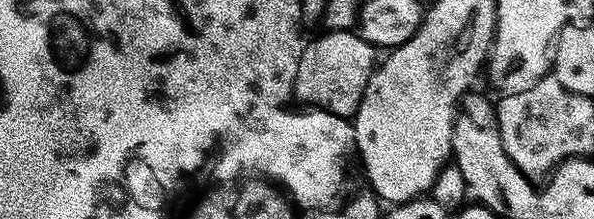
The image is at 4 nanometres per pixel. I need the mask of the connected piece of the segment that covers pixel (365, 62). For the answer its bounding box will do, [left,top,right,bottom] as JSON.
[293,30,376,117]

